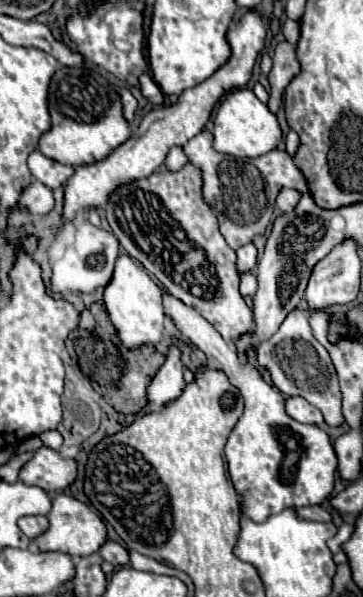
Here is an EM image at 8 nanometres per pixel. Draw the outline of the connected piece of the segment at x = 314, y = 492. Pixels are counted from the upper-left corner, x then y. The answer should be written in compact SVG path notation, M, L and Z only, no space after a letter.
M164 287L162 305L166 317L174 321L182 337L206 355L210 367L224 371L230 383L244 397L244 415L226 443L226 461L232 483L242 497L242 511L260 523L270 515L280 513L284 507L320 505L334 489L334 475L338 467L330 437L316 425L302 425L288 417L282 393L262 379L258 367L246 357L240 357L234 345L228 345L196 309L184 305Z

